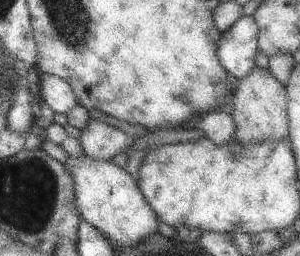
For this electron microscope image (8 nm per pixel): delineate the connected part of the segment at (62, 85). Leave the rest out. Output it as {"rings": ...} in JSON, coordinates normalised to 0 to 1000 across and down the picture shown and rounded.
{"rings":[[[153,285],[133,301],[133,336],[140,336],[133,391],[153,398],[183,441],[220,445],[260,406],[250,352],[227,316]]]}

